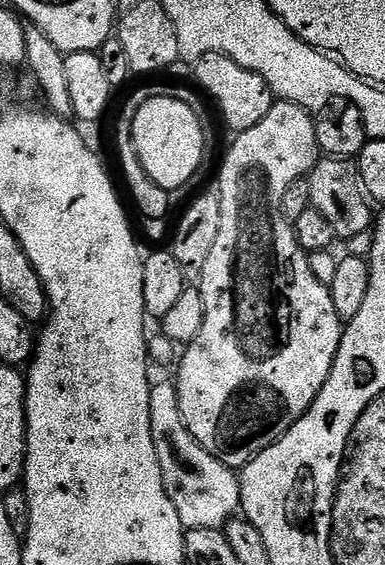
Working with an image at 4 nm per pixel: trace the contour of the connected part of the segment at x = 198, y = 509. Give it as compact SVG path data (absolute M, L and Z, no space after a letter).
M171 380L156 381L150 391L150 431L154 435L154 451L158 451L158 463L162 467L162 483L166 487L166 495L170 495L170 503L174 503L174 511L178 511L178 519L189 529L219 529L233 520L240 509L240 478L237 470L222 463L186 427L182 419L182 411L178 407L178 391Z

